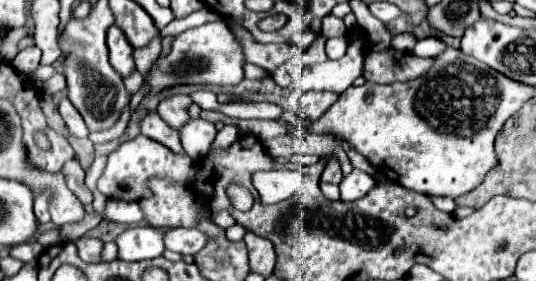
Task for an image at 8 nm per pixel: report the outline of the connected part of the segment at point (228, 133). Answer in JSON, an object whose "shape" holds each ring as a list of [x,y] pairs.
{"shape":[[[225,126],[219,136],[217,136],[217,142],[213,142],[211,150],[223,150],[223,148],[229,148],[237,138],[239,138],[239,128],[237,126]]]}

